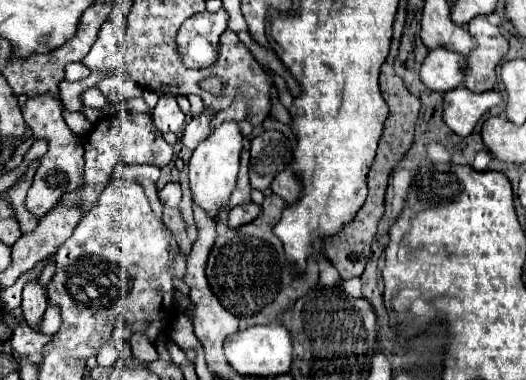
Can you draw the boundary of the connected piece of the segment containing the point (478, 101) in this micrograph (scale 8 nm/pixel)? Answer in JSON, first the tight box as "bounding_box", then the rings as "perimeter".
{"bounding_box":[444,86,502,136],"perimeter":[[[458,86],[454,90],[444,92],[444,122],[452,128],[458,136],[468,136],[478,118],[488,112],[490,108],[498,106],[502,102],[502,96],[494,90],[488,92],[470,92],[464,86]]]}

